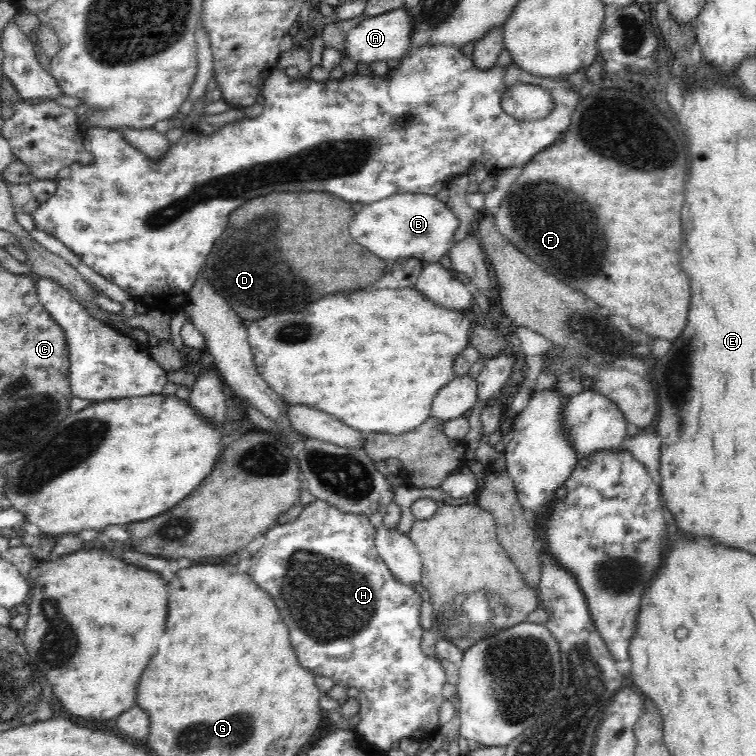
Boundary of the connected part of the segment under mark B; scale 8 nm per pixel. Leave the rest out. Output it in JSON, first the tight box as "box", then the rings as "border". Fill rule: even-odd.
{"box":[350,194,459,263],"border":[[[398,194],[362,206],[350,222],[350,238],[382,260],[418,259],[425,263],[439,262],[442,255],[455,248],[452,240],[459,219],[435,196]]]}

